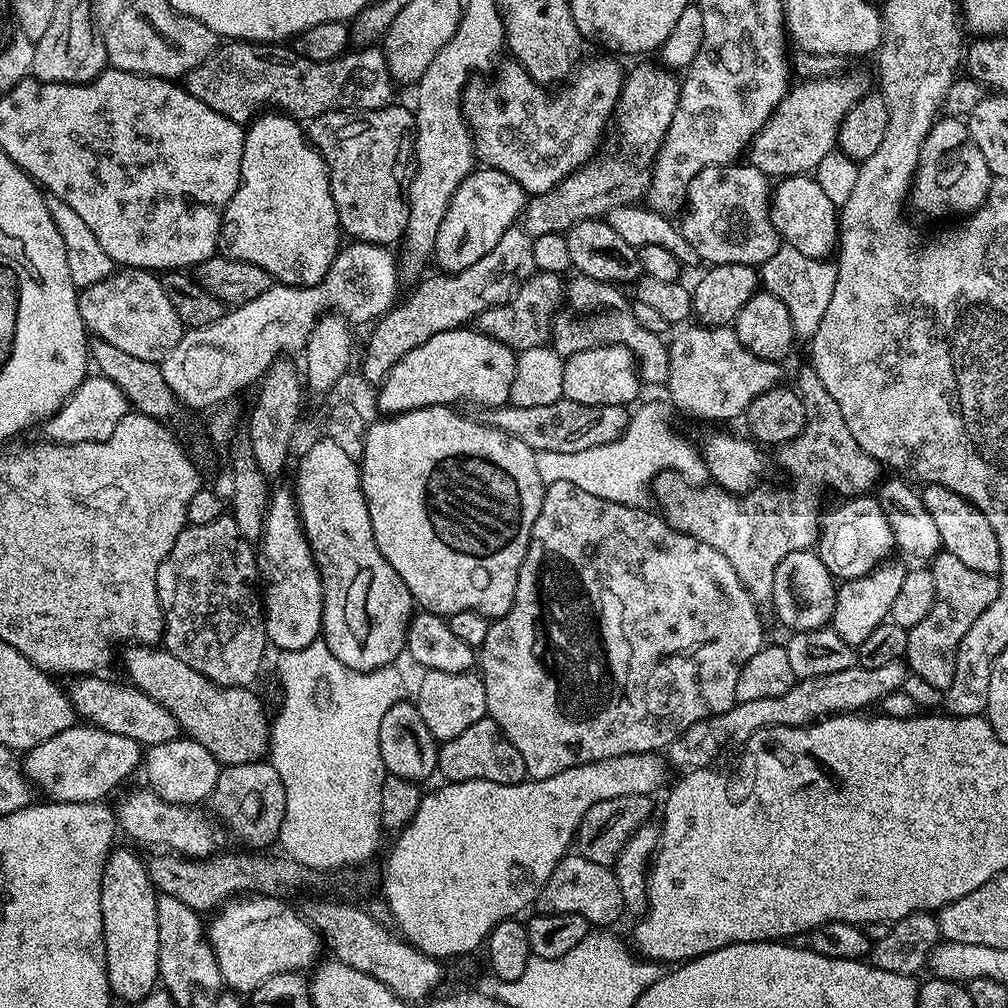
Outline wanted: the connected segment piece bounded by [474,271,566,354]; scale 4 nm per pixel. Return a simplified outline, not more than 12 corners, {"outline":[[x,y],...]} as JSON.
{"outline":[[536,271],[475,327],[517,354],[551,341],[561,273]]}

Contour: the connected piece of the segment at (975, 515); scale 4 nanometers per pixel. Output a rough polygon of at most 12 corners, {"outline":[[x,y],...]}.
{"outline":[[954,490],[922,495],[943,551],[996,576],[1002,554],[994,526]]}

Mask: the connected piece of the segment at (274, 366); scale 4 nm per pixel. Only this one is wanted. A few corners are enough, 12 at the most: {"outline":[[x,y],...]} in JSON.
{"outline":[[275,360],[248,424],[258,470],[288,464],[300,420],[302,372]]}

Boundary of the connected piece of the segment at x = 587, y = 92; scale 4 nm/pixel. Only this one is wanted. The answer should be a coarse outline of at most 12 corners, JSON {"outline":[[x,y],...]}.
{"outline":[[600,54],[557,96],[515,62],[469,79],[487,167],[537,196],[597,155],[625,69]]}

